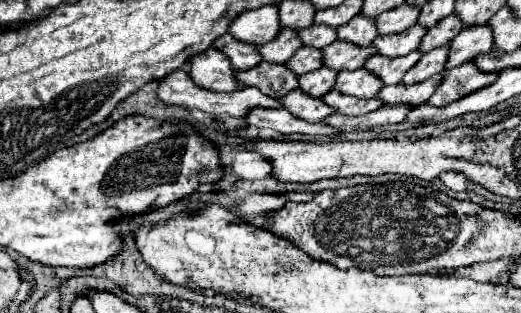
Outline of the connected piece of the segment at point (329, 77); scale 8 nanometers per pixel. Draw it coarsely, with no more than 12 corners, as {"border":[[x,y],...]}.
{"border":[[318,68],[298,76],[298,88],[320,98],[332,90],[334,70]]}

